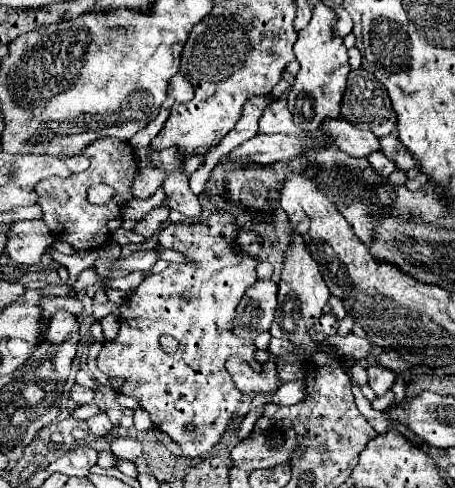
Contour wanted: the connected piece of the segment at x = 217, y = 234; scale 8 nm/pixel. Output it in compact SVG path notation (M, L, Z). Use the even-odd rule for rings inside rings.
M215 209L205 221L199 223L169 223L159 233L159 245L181 253L189 263L171 263L165 271L153 277L145 277L143 283L119 305L119 333L113 341L103 343L97 357L97 367L109 377L125 379L117 389L121 395L137 397L141 407L151 415L155 427L165 431L183 451L185 457L205 457L219 435L225 431L227 421L233 411L237 411L237 389L223 367L229 355L239 355L247 363L257 365L255 345L249 339L239 339L229 333L233 327L235 309L247 291L257 281L259 257L249 257L247 253L235 251L235 237L239 233L237 217L231 211ZM171 335L179 341L175 353L163 351L159 337Z

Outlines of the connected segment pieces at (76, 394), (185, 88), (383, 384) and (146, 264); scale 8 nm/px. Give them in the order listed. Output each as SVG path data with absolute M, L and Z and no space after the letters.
M73 385L73 389L71 389L71 399L73 399L77 405L91 403L91 401L93 401L93 395L95 395L93 389L87 389L87 387L81 387L81 385Z
M177 73L171 79L171 83L169 83L169 97L173 97L177 103L183 103L183 101L193 99L193 85L189 81L185 81L185 77L181 77Z
M367 367L367 373L369 373L369 387L375 391L375 395L385 395L395 383L395 375L391 369Z
M135 251L133 255L125 257L125 259L117 259L113 263L113 269L121 269L121 271L149 271L157 261L157 251Z

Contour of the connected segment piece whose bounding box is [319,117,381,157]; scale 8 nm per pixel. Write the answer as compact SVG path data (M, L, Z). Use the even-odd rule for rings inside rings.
M341 117L323 121L319 129L325 129L325 133L329 133L329 137L333 137L333 143L341 151L345 151L347 155L353 155L353 157L367 157L371 151L381 149L379 139L373 133L361 131Z

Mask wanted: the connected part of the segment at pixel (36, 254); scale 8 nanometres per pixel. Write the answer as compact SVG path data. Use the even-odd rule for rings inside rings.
M17 221L11 225L7 233L7 247L5 253L17 265L37 265L45 249L53 243L53 235L49 233L47 225L37 221Z

